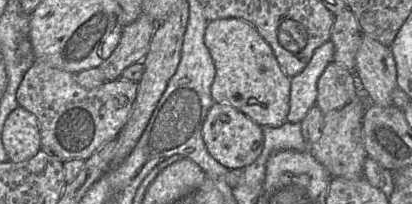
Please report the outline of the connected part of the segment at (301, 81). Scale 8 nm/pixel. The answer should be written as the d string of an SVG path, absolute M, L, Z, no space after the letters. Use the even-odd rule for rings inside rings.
M328 40L314 51L307 66L299 74L291 77L287 121L300 123L316 104L318 79L326 66L333 61L333 56L334 45Z

